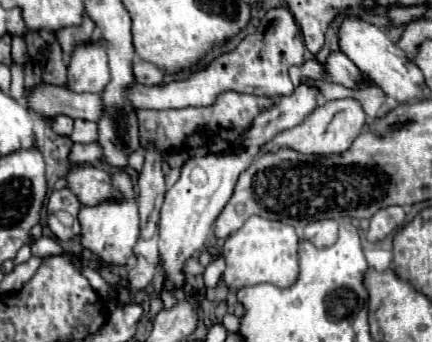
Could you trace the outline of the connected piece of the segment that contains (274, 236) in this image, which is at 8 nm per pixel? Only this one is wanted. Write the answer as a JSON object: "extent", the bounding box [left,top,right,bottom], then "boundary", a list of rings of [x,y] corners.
{"extent":[223,215,299,289],"boundary":[[[259,215],[249,217],[241,229],[237,229],[225,239],[223,245],[223,255],[227,261],[227,269],[223,273],[225,285],[233,289],[257,283],[273,283],[277,287],[293,285],[299,273],[297,243],[299,239],[291,225],[285,225],[281,221],[269,221]]]}

